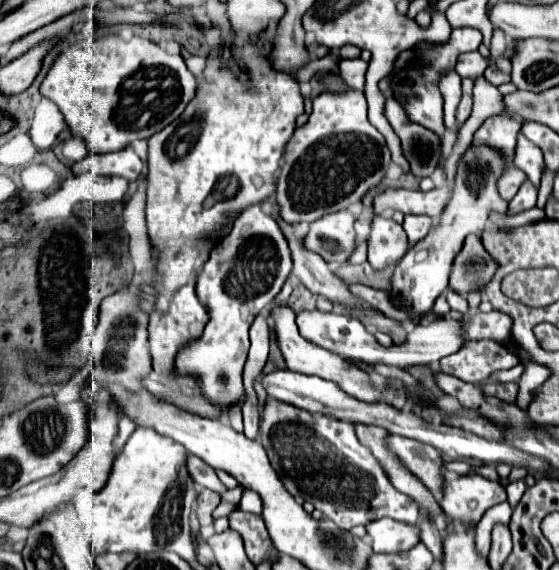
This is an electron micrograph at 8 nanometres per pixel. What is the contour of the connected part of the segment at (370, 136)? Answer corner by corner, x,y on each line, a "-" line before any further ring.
347,88
345,94
319,94
313,100
309,122
295,130
285,148
277,180
281,218
289,224
315,222
329,212
343,210
359,202
371,188
377,188
389,164
391,154
387,142
367,118
365,94
353,88

